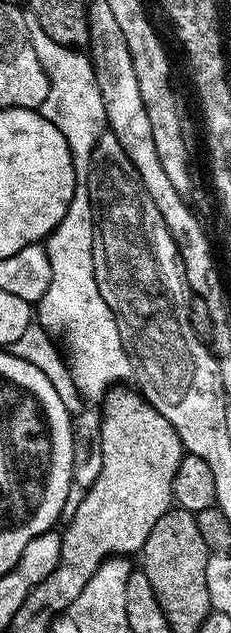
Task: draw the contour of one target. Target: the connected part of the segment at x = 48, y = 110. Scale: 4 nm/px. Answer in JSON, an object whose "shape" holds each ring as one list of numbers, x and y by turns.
{"shape":[[34,16,29,17,29,34,35,55,39,55,39,63,49,80,47,99,39,111,47,120,55,123,59,131,63,131,73,156,78,183,71,207,67,207,67,215,63,215,63,219,43,242,51,263,51,283,46,294,35,304,35,317,51,334,62,333,65,336,65,345,69,348,67,363,75,387,86,402,101,403,110,389,133,377,133,368,121,342,111,307,107,307,107,303,103,303,103,295,99,295,99,283,95,283,93,266,93,204,89,198,89,164,97,140,107,132,103,96,96,83,92,60,84,52,55,43,55,39,51,39,51,35,39,27,39,19]]}

